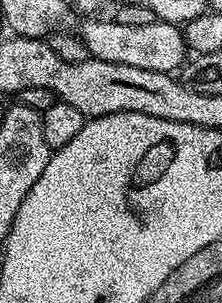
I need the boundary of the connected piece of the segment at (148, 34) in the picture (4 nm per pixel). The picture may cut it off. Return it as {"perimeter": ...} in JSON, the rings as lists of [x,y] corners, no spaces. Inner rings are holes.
{"perimeter":[[[96,16],[85,17],[88,19],[78,31],[78,37],[91,57],[106,60],[110,64],[130,64],[130,68],[146,68],[149,72],[163,74],[172,74],[185,65],[186,47],[181,27],[156,21],[154,24],[142,24],[133,28],[114,20],[108,19],[107,22],[104,18],[92,17]]]}

